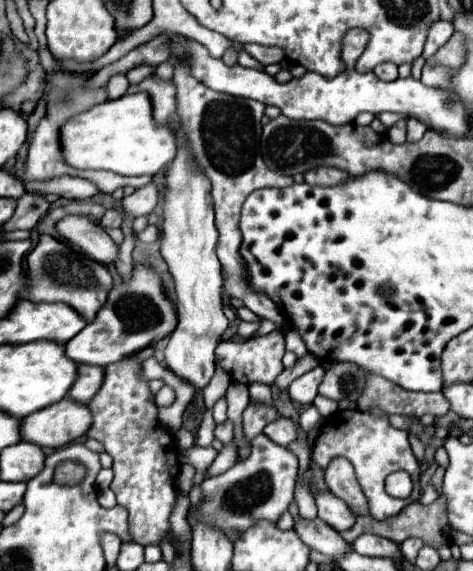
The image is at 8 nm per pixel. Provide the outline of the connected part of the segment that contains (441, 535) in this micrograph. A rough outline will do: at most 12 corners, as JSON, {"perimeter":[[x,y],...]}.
{"perimeter":[[445,497],[431,505],[409,503],[377,521],[369,515],[341,537],[361,533],[403,543],[409,537],[429,547],[453,545]]}

